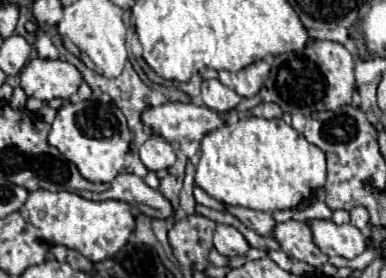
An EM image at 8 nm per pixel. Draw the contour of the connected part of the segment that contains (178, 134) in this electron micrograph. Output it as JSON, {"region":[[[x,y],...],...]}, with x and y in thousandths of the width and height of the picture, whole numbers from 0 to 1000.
{"region":[[[422,371],[417,385],[386,385],[370,406],[370,442],[438,514],[474,514],[521,507],[583,435],[541,385],[510,385],[500,371]]]}

